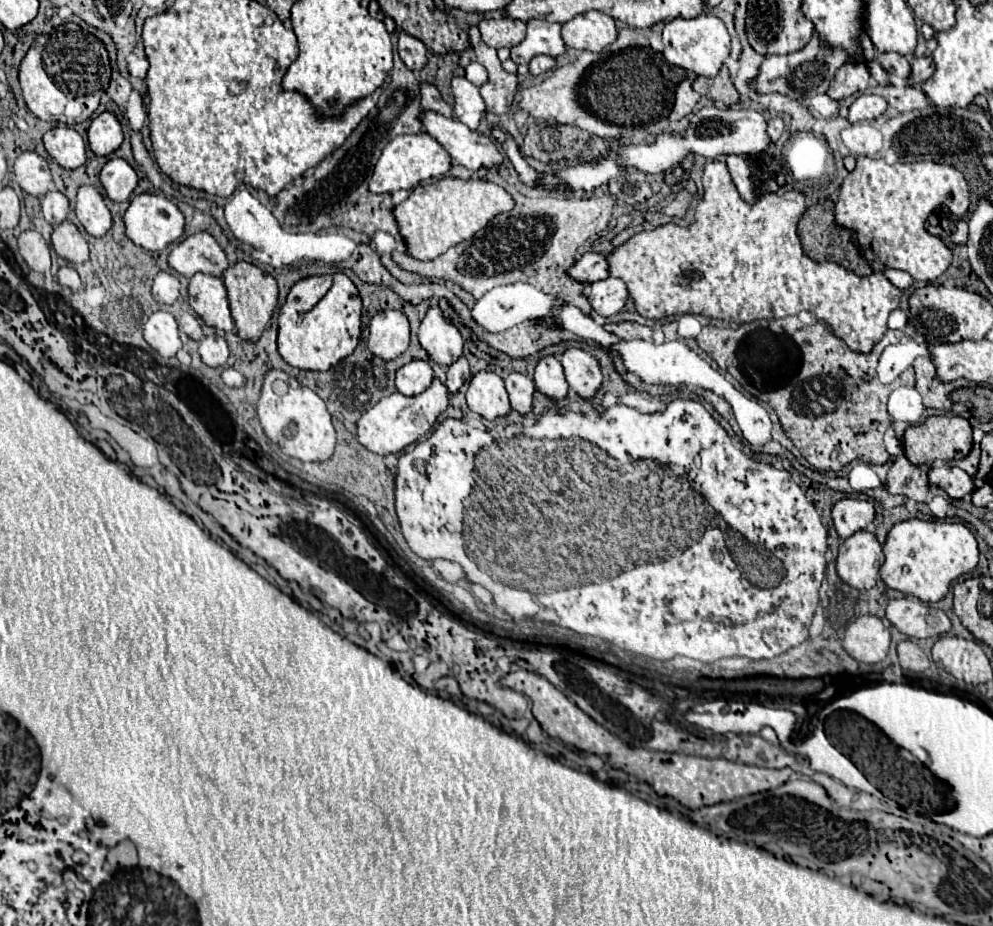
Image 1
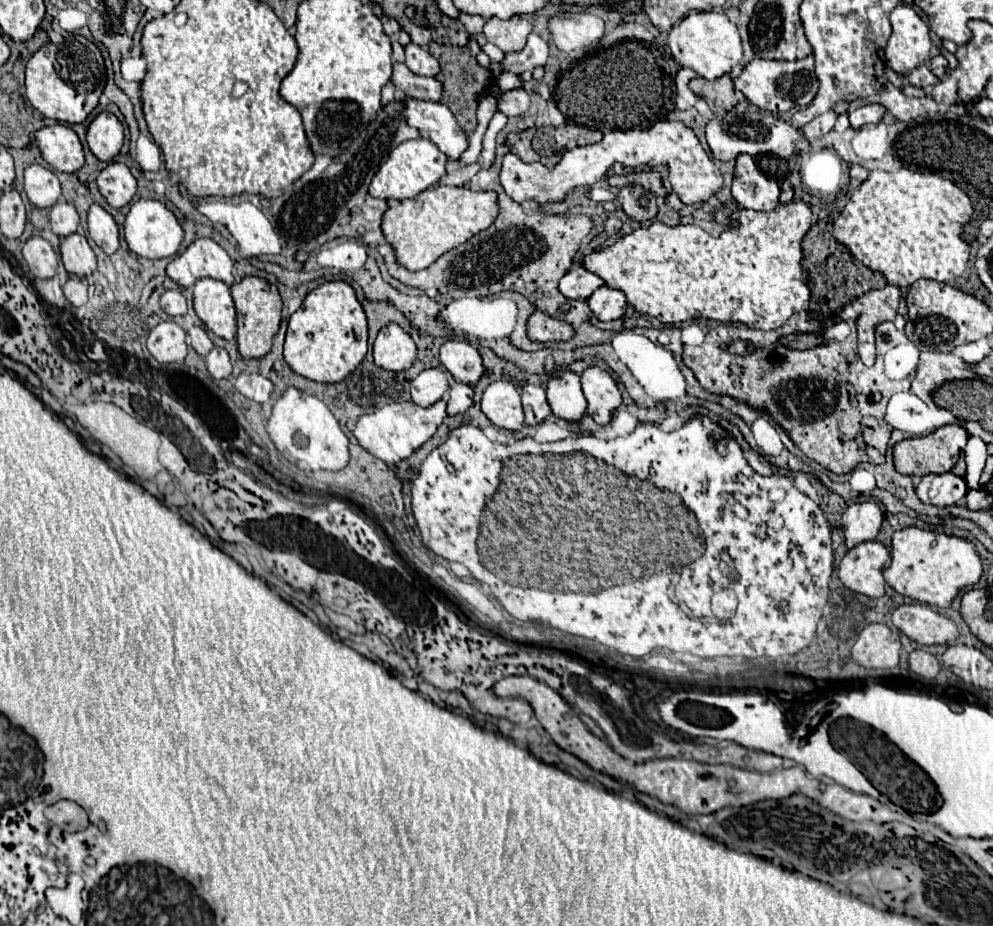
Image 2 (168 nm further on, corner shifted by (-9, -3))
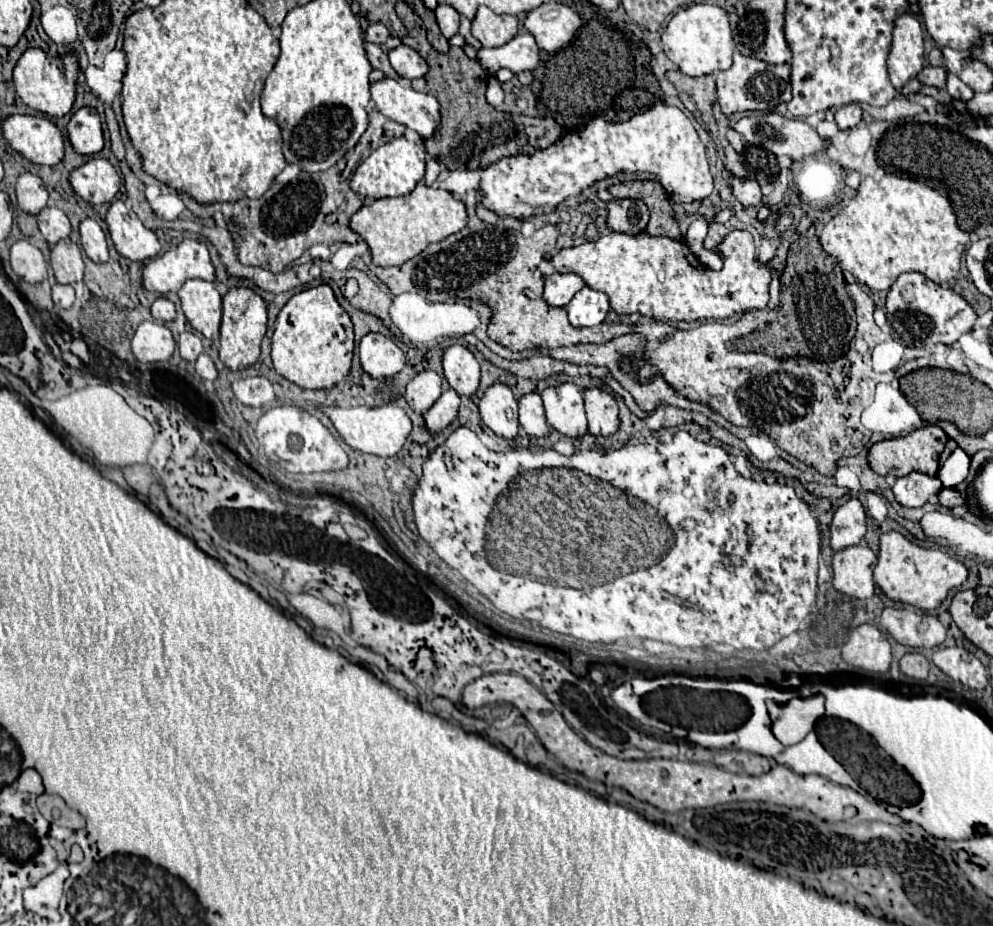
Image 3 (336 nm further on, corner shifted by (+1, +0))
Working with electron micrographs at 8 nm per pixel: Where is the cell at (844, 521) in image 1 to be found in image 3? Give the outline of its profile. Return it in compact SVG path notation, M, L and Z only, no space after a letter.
M850 498L846 504L842 504L832 518L830 524L830 546L834 552L860 544L866 534L866 512L860 500Z

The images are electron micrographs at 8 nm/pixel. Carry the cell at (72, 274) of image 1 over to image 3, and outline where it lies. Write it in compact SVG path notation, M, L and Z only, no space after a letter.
M54 284L52 286L52 300L62 310L70 308L74 304L74 288L72 286L62 286L62 284Z

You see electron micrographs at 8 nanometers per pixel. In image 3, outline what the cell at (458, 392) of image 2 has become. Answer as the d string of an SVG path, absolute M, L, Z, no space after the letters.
M448 388L446 392L442 392L442 396L436 400L436 404L424 414L426 428L432 434L442 432L458 416L458 406L460 406L460 396L456 394L456 390Z

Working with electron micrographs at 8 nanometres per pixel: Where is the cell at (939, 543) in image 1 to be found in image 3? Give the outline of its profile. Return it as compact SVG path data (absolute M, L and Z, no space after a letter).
M888 532L880 536L880 552L878 564L874 568L874 582L894 602L902 602L920 610L932 610L942 604L942 600L952 588L962 586L966 578L966 566L942 550L912 544L898 532Z

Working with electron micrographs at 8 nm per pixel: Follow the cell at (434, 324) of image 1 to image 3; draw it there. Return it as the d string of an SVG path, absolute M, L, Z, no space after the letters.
M456 344L444 352L444 376L458 396L474 396L480 384L480 366L470 350Z

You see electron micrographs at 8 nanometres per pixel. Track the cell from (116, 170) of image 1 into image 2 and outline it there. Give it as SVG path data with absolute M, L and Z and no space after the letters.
M110 163L98 175L98 187L104 199L116 209L128 205L136 195L136 179L124 163Z

